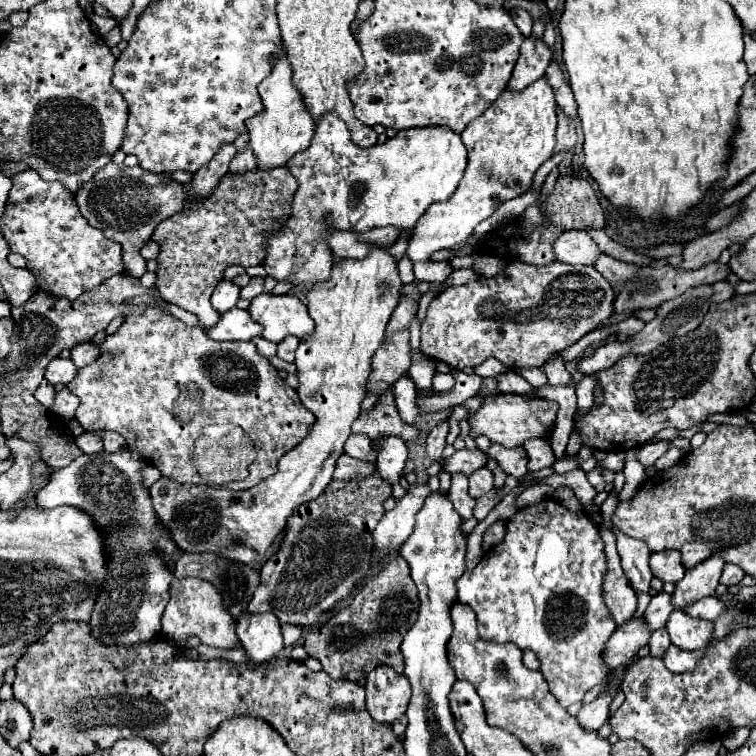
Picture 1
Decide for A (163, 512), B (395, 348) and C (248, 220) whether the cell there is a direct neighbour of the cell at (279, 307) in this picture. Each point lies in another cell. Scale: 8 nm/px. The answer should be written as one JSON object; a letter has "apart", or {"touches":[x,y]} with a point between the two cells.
{"A":{"touches":[313,322]},"B":"apart","C":"apart"}

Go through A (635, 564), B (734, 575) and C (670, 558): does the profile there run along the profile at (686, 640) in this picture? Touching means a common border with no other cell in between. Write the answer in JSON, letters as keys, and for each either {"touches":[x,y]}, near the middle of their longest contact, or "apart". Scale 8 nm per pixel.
{"A":"apart","B":"apart","C":"apart"}

